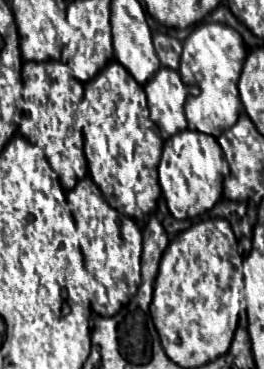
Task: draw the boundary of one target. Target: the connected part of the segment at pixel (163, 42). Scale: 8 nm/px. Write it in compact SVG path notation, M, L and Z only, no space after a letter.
M157 33L153 37L153 45L155 45L157 57L163 67L179 69L179 59L181 59L181 41L179 39L165 35L165 33Z

